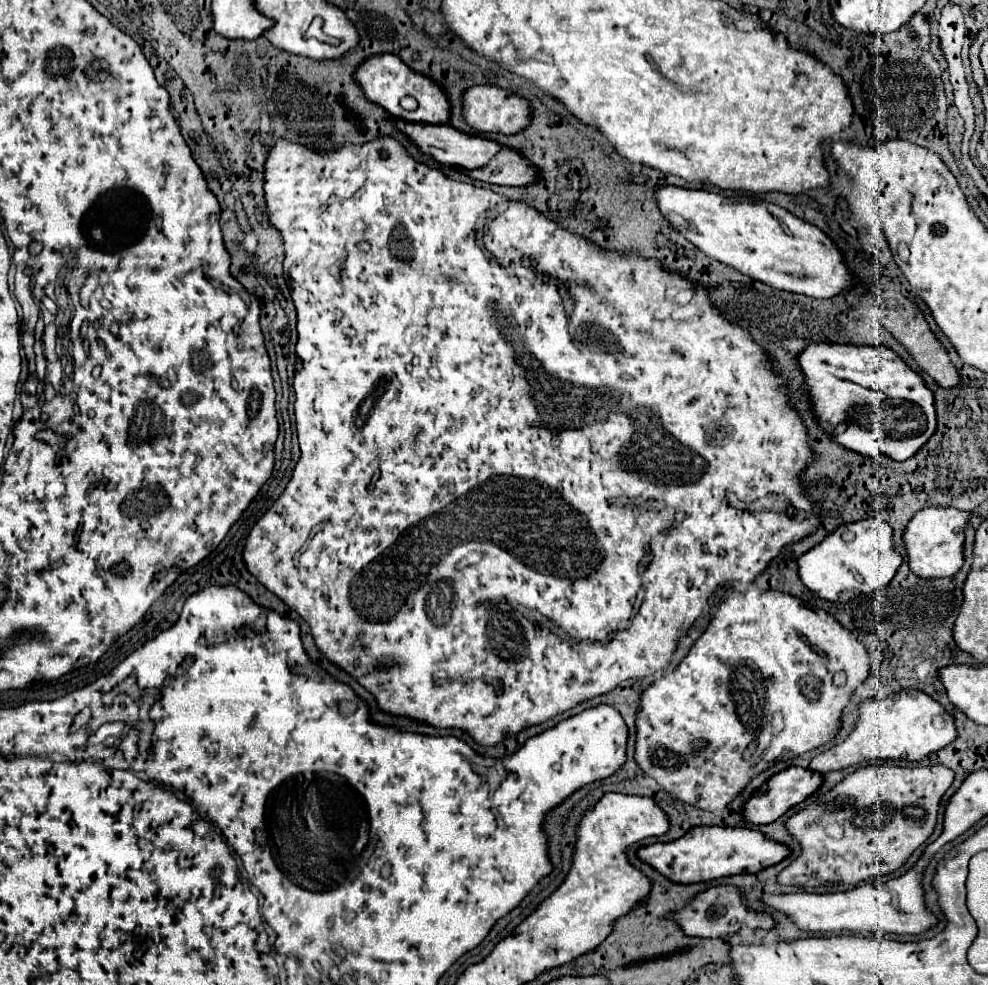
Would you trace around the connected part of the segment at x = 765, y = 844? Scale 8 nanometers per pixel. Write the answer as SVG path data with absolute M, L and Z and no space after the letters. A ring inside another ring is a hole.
M698 826L686 832L682 838L674 842L656 842L650 846L640 848L640 858L656 868L660 874L674 882L694 884L694 882L708 882L724 876L746 874L746 872L760 872L768 866L782 862L790 850L766 838L762 832L754 828L728 828L728 826Z

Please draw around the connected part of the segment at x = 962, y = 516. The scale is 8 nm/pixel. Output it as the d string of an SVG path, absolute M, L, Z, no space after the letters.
M922 508L908 522L904 542L908 550L908 564L914 574L922 578L954 576L964 564L964 528L970 512L956 508Z

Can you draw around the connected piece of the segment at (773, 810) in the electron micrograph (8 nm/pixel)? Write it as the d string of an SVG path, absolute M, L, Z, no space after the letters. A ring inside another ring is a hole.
M790 766L784 772L772 776L746 804L744 818L752 824L772 824L792 806L804 802L814 794L824 776L820 772Z

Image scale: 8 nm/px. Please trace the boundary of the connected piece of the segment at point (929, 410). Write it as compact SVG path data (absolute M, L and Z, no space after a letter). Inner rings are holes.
M812 344L798 356L798 362L806 374L806 388L810 390L812 406L822 428L844 448L850 448L862 456L872 456L872 450L878 448L882 454L900 462L914 456L934 434L938 422L932 390L924 384L922 376L906 366L906 362L890 348Z

